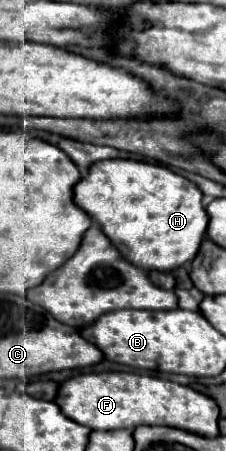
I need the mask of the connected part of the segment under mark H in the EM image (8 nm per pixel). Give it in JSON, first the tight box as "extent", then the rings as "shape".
{"extent":[74,160,208,272],"shape":[[[140,160],[94,162],[88,168],[88,174],[74,186],[74,202],[102,226],[102,232],[112,240],[112,244],[128,262],[146,270],[172,272],[182,264],[194,260],[208,226],[208,214],[202,206],[202,192],[196,188],[196,184],[152,162]]]}

